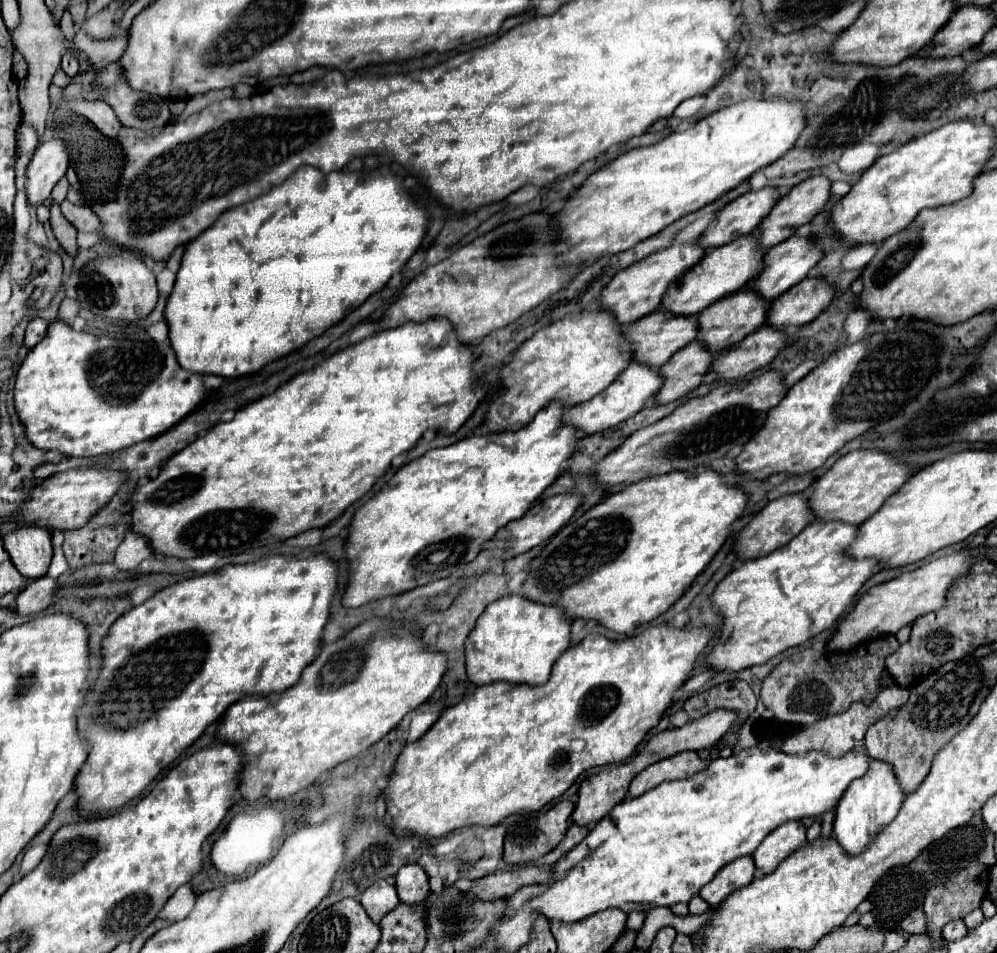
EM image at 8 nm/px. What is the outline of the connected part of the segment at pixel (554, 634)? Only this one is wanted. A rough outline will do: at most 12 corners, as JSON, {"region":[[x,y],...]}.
{"region":[[524,594],[486,606],[466,640],[466,672],[544,684],[572,620]]}

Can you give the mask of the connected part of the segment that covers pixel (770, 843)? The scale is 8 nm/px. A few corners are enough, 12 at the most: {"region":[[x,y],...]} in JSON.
{"region":[[786,822],[752,854],[756,868],[770,874],[806,844],[802,822]]}

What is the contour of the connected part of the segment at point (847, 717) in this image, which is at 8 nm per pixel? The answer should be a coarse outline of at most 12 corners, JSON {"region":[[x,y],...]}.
{"region":[[882,688],[872,704],[854,702],[786,738],[782,750],[842,756],[910,692]]}

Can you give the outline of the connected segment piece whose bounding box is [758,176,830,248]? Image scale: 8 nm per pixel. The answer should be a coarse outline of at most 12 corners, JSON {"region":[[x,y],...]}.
{"region":[[826,176],[796,184],[758,226],[766,248],[784,242],[830,200]]}

